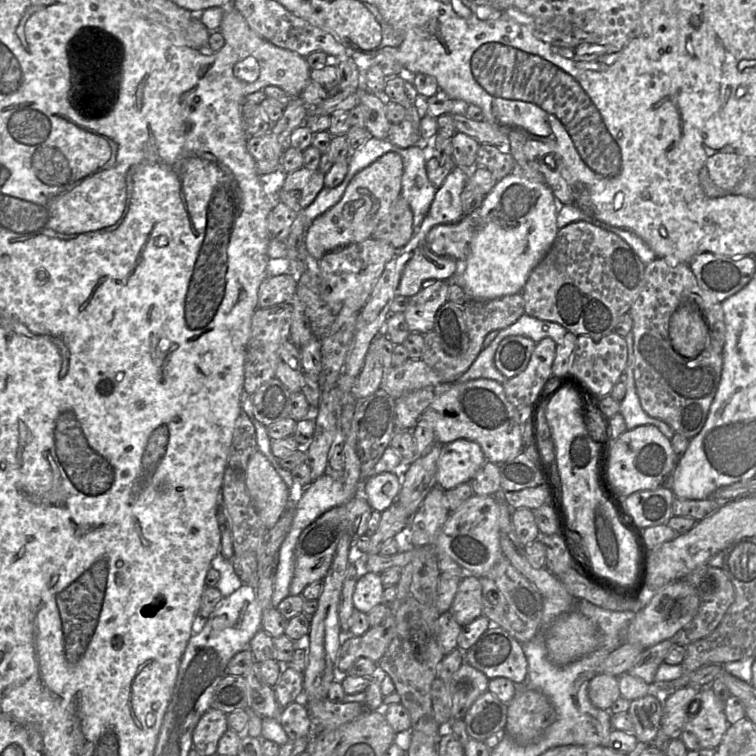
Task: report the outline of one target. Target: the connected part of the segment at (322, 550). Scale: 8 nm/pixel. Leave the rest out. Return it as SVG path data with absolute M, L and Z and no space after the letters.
M357 495L346 503L328 510L302 531L295 547L295 569L289 589L290 595L301 595L309 584L324 579L341 536L349 533L353 540L357 540L364 535L372 511L366 498Z

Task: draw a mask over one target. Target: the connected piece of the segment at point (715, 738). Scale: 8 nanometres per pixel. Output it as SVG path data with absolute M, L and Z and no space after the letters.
M711 687L703 688L690 705L681 740L688 751L716 750L728 726L714 691Z

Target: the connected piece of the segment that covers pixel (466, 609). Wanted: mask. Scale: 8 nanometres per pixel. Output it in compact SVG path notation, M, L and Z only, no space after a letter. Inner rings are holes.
M467 575L461 579L450 612L461 626L466 626L483 615L479 577Z

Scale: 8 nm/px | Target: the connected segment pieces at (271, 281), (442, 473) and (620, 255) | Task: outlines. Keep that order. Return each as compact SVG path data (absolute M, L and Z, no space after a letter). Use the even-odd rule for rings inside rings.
M293 274L266 277L258 289L257 308L290 302L296 295L296 280Z
M457 439L443 444L437 461L437 486L448 491L470 483L485 462L484 453L476 442Z
M578 221L568 224L564 228L558 230L556 239L544 257L544 259L530 273L528 280L522 290L524 298L524 311L527 315L539 320L558 323L575 336L587 336L594 340L600 340L602 337L614 332L616 325L620 322L625 314L629 314L629 310L637 299L642 287L645 266L634 250L618 235L607 231L585 221Z

